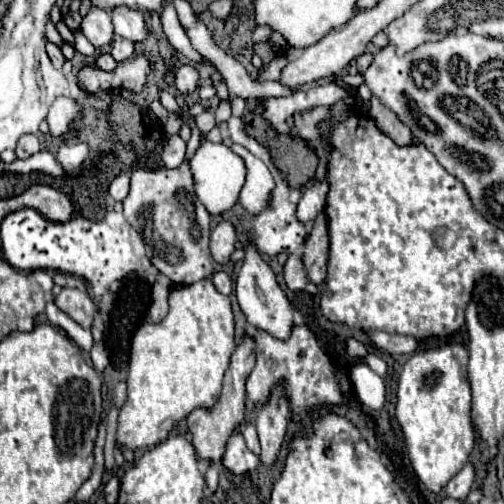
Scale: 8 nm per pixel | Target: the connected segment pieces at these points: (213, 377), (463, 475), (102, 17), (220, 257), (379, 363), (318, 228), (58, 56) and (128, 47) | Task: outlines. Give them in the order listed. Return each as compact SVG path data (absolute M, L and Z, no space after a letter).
M206 278L190 286L174 286L169 293L168 305L168 316L160 324L144 322L132 340L132 354L126 380L128 394L124 406L120 408L116 428L116 446L120 450L150 448L166 440L170 430L182 418L186 418L196 408L210 408L222 392L222 378L230 364L230 354L236 348L230 298L214 288L212 278Z
M466 462L466 464L464 464L464 468L462 468L456 476L452 476L452 478L450 478L450 482L446 484L444 492L446 492L448 496L458 498L458 500L462 500L462 502L464 502L466 494L470 492L470 488L472 488L472 484L474 484L474 478L476 478L474 464L472 464L472 462Z
M90 8L90 12L82 18L80 24L82 34L96 46L96 48L104 48L112 42L114 38L114 28L112 28L112 20L110 14L102 8Z
M222 220L210 234L210 254L218 264L226 264L236 244L236 228L232 222Z
M368 354L366 358L364 358L364 362L378 374L378 376L386 376L386 370L388 370L388 366L386 366L386 362L380 358L380 356L376 356L376 354Z
M322 210L312 226L312 232L304 246L304 268L308 272L310 282L322 284L326 278L326 264L328 264L328 224L326 224L326 210Z
M46 42L46 52L48 52L48 56L50 56L50 62L52 62L52 66L54 68L62 68L62 64L64 64L64 56L62 56L62 50L56 46L56 44L52 44L52 42Z
M116 36L114 42L112 42L112 52L110 54L114 56L116 62L124 62L124 60L134 56L134 44L130 40L122 40L120 36Z

